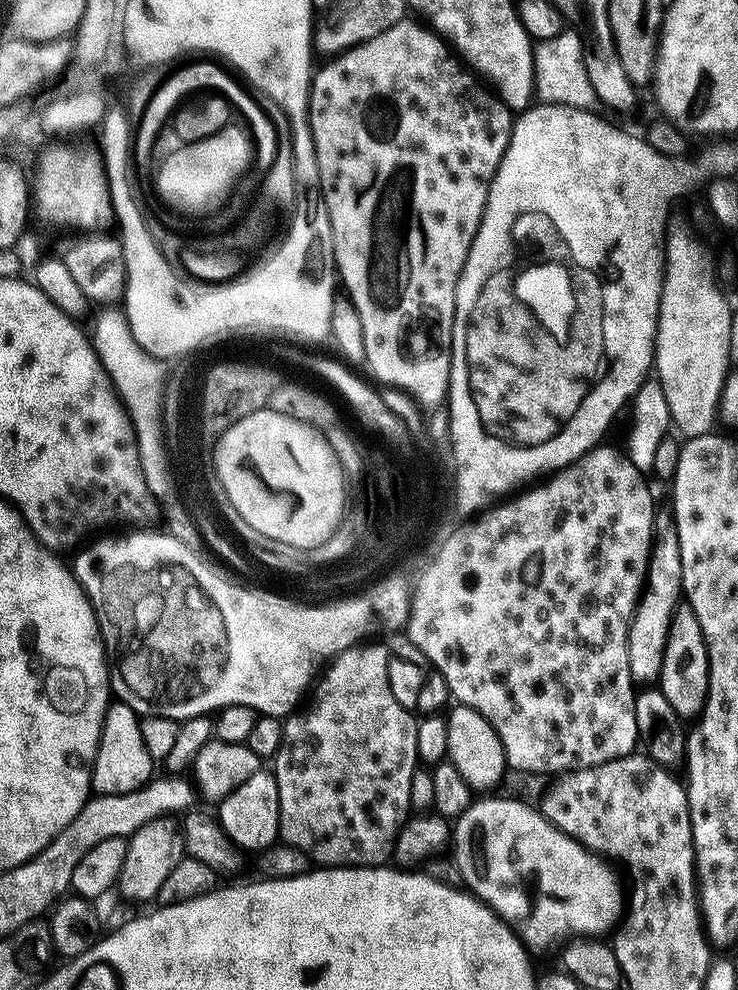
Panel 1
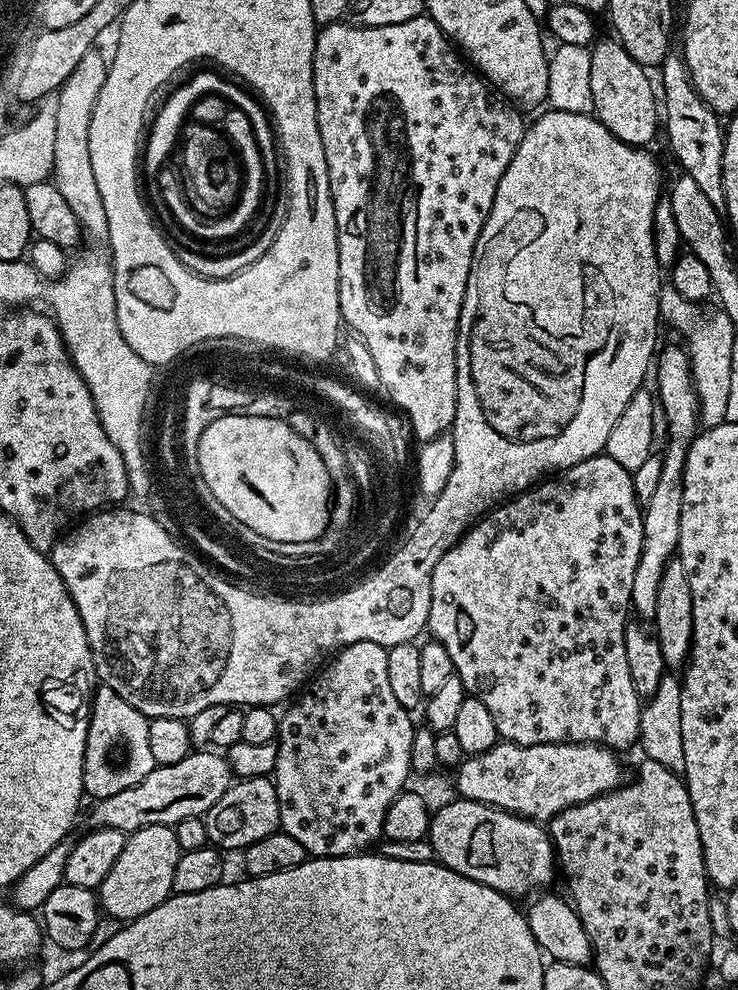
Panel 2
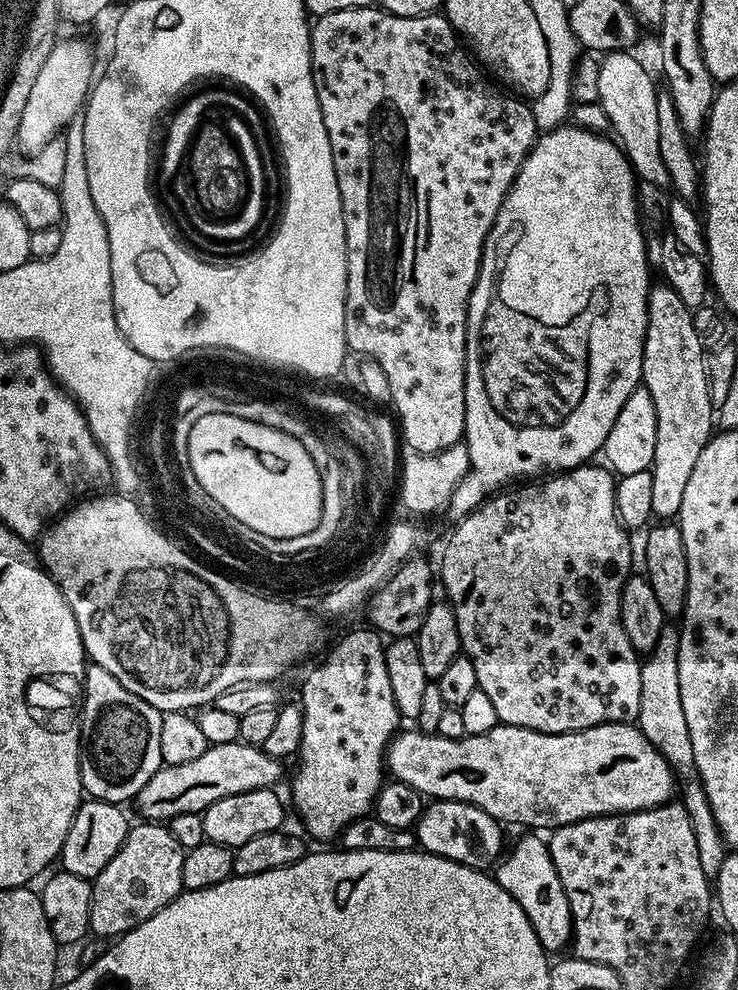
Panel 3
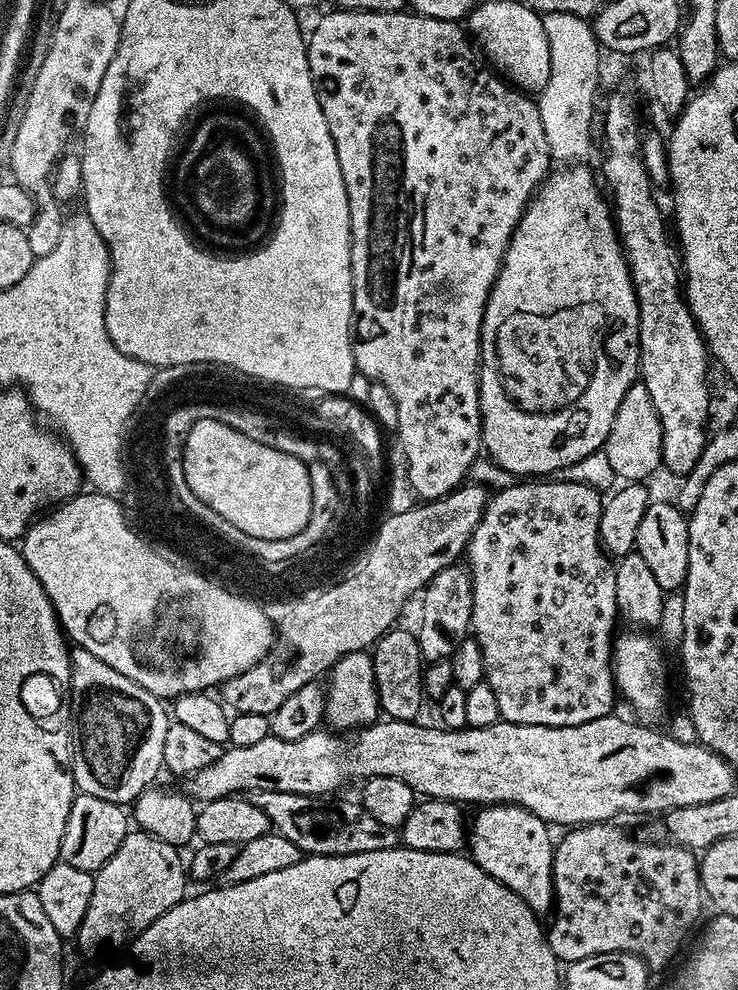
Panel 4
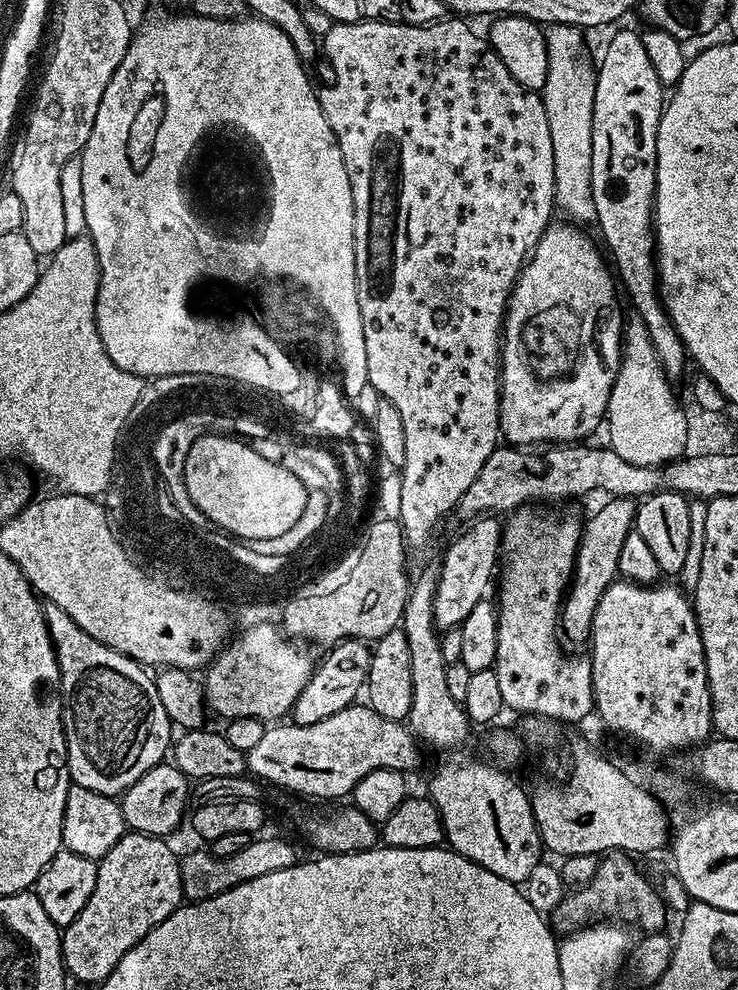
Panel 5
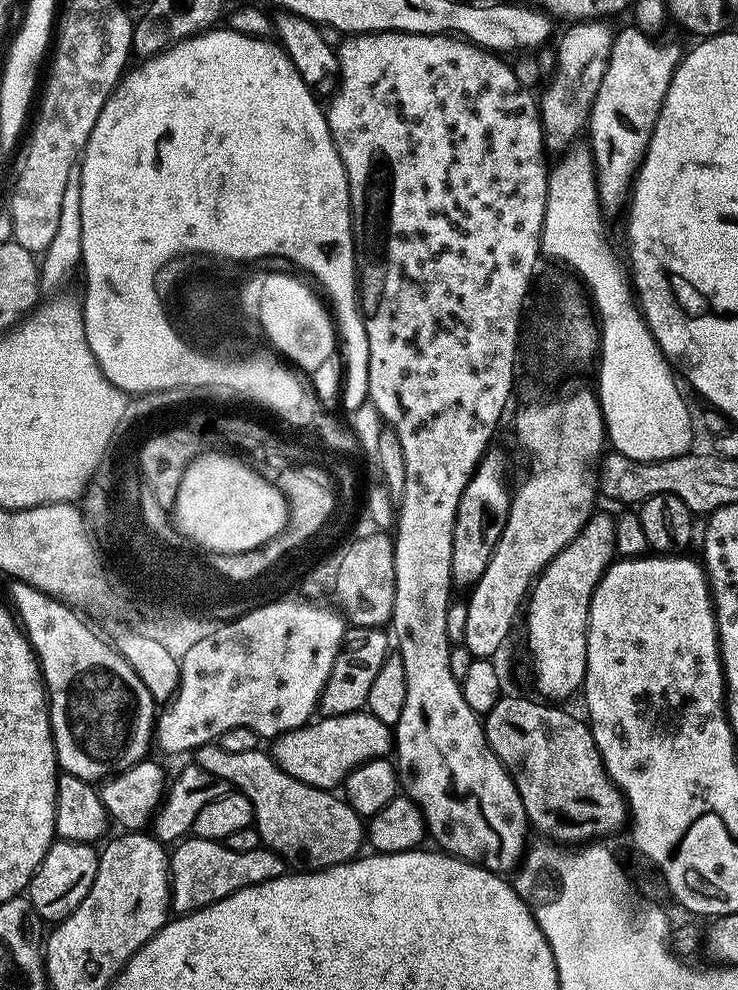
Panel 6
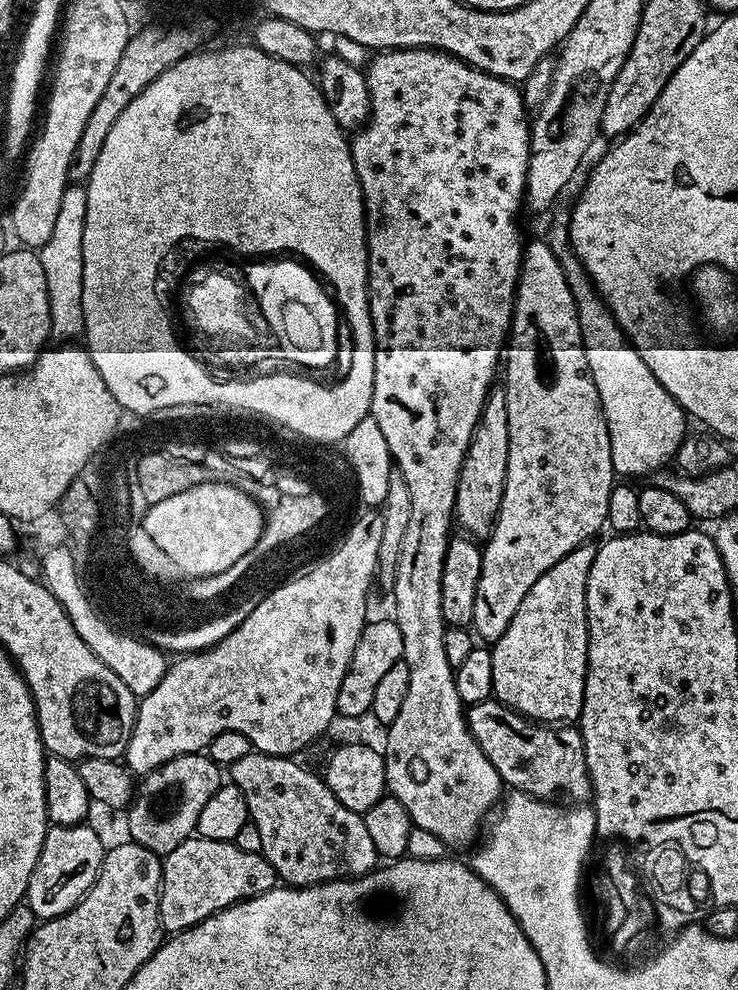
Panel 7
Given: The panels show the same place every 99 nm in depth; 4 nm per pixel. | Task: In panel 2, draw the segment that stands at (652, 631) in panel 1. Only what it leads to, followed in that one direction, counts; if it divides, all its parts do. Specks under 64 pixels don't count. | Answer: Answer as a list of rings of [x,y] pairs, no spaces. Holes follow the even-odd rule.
[[[679,343],[668,344],[659,349],[654,360],[654,376],[656,372],[655,395],[658,406],[665,412],[667,424],[666,439],[668,445],[660,456],[662,474],[658,477],[658,486],[654,495],[646,501],[642,508],[642,554],[638,558],[638,570],[634,570],[634,590],[631,607],[644,622],[655,621],[658,594],[662,586],[664,571],[668,561],[677,555],[680,546],[680,527],[682,526],[682,494],[684,493],[684,467],[686,454],[692,445],[693,438],[698,435],[700,424],[700,404],[696,391],[692,386],[692,371],[688,361],[688,353]]]

